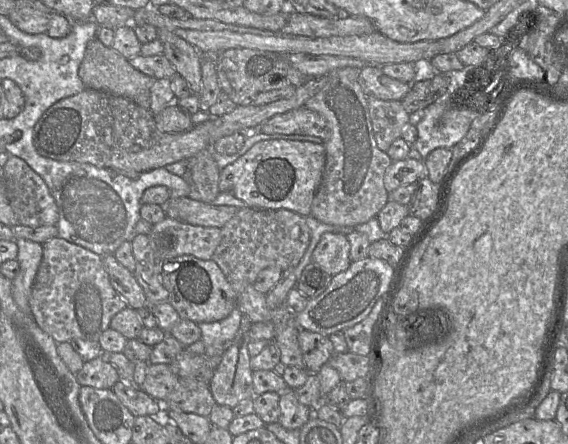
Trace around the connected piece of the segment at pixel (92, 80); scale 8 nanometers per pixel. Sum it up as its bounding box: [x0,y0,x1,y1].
[79,38,155,109]

